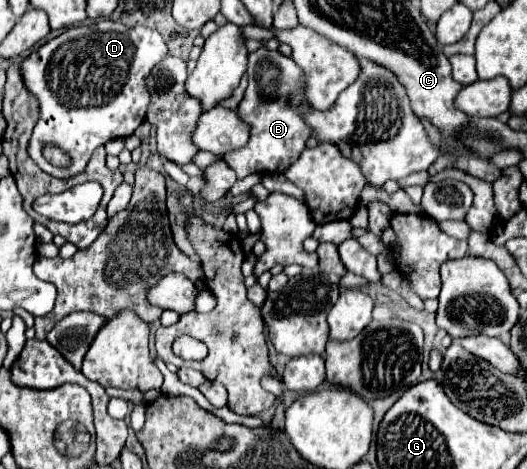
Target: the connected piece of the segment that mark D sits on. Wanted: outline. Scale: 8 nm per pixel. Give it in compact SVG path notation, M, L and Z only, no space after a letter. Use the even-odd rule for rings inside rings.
M114 20L74 26L34 50L22 62L26 88L40 100L40 120L28 142L28 156L54 178L80 174L98 146L112 138L128 138L144 122L150 102L146 76L166 54L168 48L158 30L128 28ZM46 142L60 144L70 154L70 168L56 168L44 160L42 144Z

